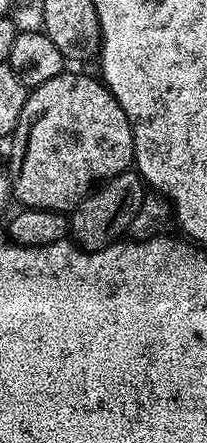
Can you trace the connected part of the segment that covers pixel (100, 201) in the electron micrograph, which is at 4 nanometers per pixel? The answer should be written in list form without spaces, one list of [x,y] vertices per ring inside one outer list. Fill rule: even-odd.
[[[127,172],[105,179],[69,215],[69,237],[87,252],[113,246],[129,231],[132,220],[136,220],[147,197],[147,187],[142,181],[142,175],[137,172]]]

